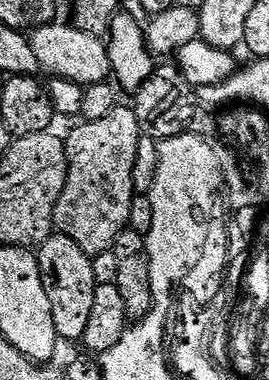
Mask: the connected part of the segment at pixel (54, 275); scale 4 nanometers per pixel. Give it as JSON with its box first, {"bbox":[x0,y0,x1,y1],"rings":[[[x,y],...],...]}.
{"bbox":[36,234,99,341],"rings":[[[54,234],[36,249],[39,274],[43,278],[43,290],[47,290],[49,317],[62,341],[84,341],[87,321],[91,319],[91,305],[95,302],[95,290],[99,283],[94,261],[71,238]]]}

